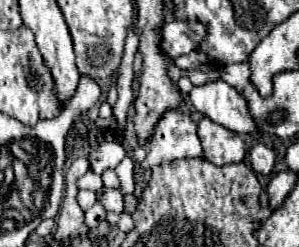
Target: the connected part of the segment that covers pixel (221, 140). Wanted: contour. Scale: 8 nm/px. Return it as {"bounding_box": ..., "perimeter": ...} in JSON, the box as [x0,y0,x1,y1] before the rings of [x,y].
{"bounding_box":[197,116,245,166],"perimeter":[[[207,116],[197,122],[197,136],[203,146],[203,156],[215,166],[235,164],[245,158],[245,142],[239,134],[215,124]]]}

